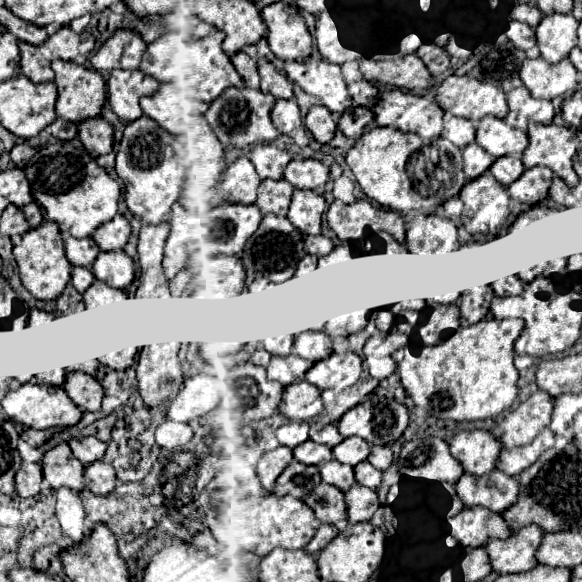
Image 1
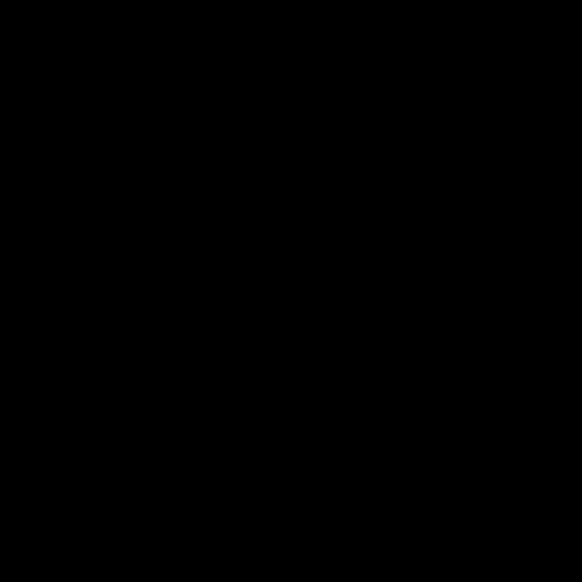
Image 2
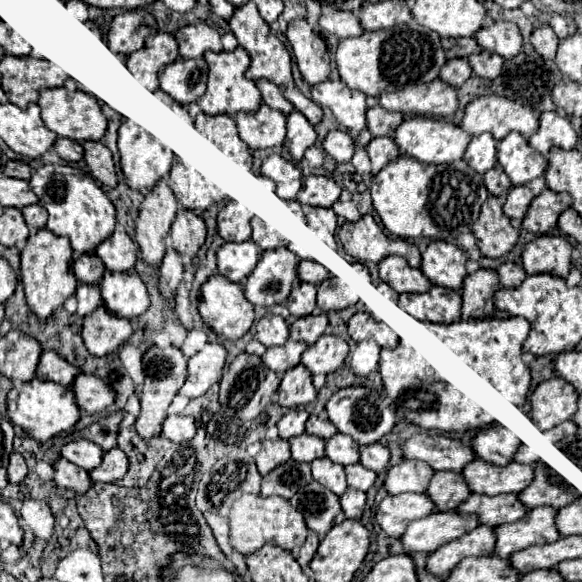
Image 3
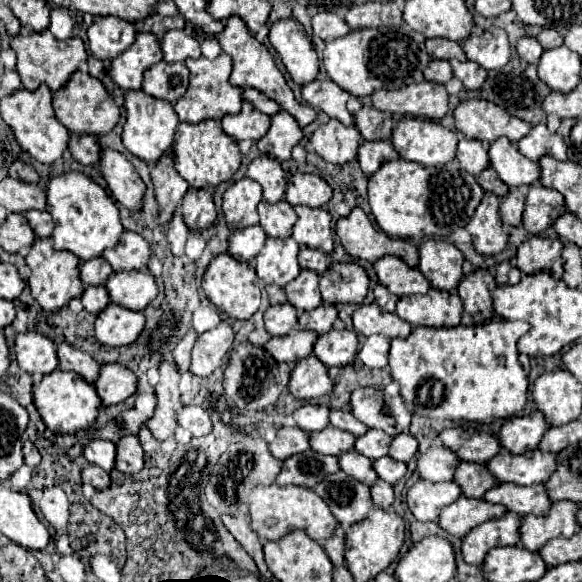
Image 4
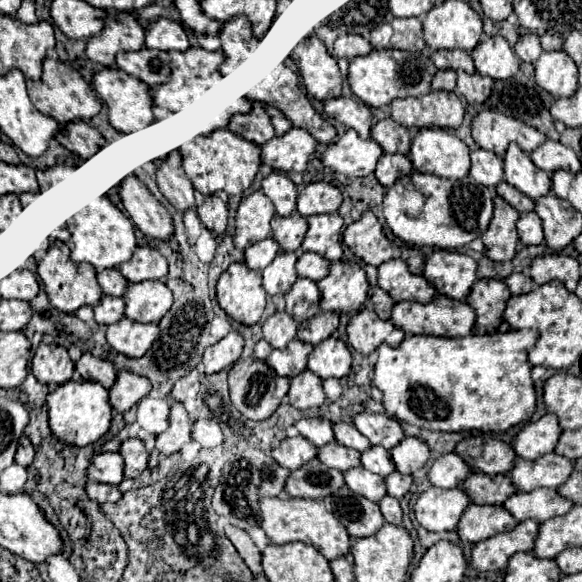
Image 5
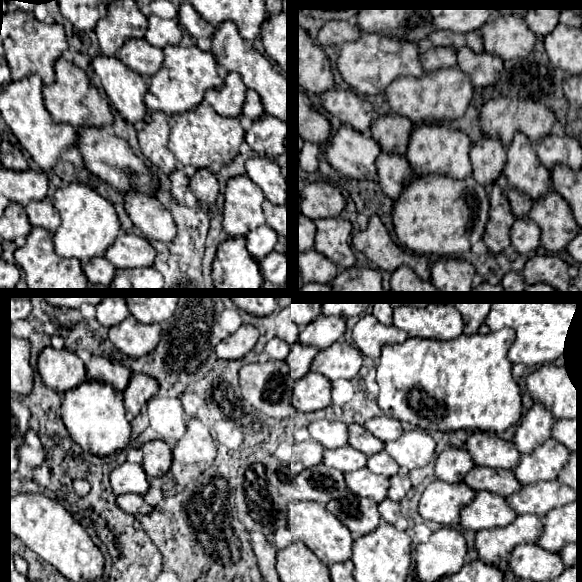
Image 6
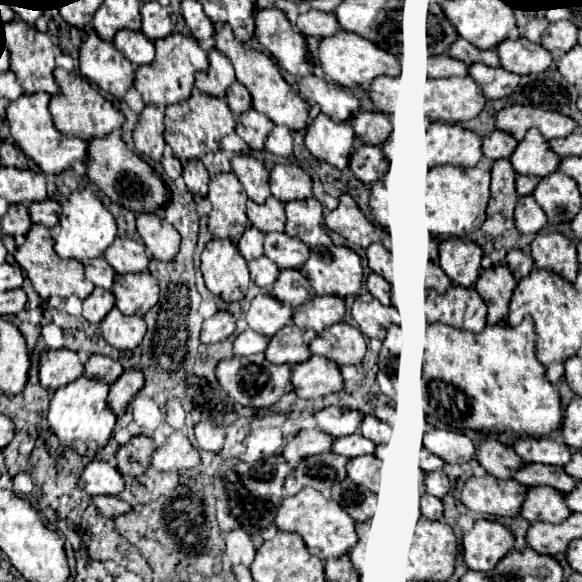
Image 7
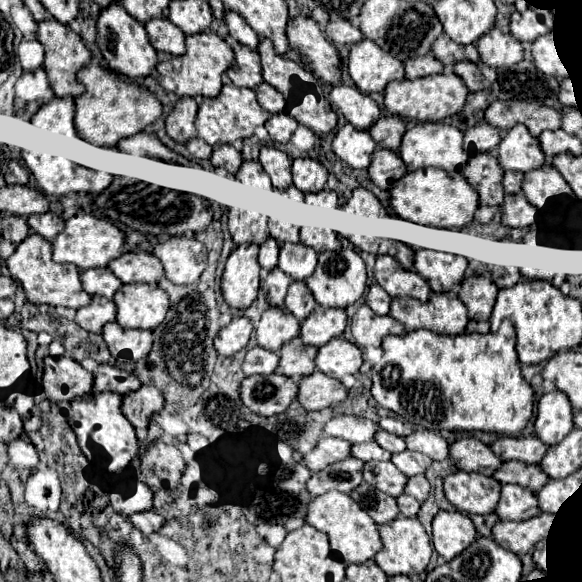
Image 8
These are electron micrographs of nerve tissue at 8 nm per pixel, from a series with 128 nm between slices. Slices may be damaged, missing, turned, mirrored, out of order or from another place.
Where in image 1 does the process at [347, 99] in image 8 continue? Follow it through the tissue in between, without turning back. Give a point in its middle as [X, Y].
[322, 80]

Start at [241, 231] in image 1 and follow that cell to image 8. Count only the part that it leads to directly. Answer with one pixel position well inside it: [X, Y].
[269, 253]

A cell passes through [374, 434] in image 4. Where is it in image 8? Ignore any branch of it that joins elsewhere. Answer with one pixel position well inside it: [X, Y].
[409, 463]

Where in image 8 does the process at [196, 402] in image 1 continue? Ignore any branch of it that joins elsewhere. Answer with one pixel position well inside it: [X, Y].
[230, 341]

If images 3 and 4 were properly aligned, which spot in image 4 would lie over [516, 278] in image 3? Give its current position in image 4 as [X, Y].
[511, 278]

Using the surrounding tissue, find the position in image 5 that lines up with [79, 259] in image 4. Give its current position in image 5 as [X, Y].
[92, 267]

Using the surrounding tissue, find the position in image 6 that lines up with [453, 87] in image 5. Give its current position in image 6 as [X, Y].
[453, 67]

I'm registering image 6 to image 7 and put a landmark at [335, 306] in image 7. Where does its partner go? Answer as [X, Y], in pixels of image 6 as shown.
[339, 325]

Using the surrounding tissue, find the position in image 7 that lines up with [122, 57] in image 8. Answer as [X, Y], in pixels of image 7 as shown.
[93, 60]

